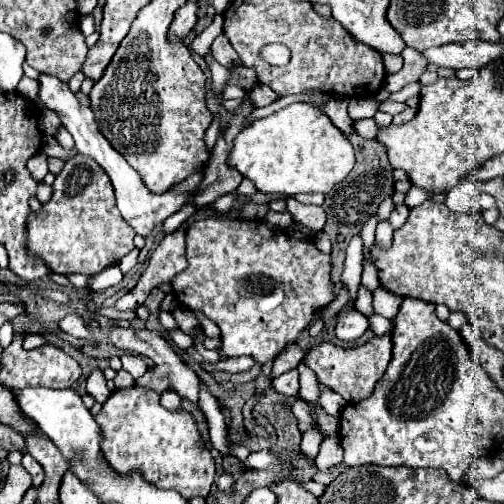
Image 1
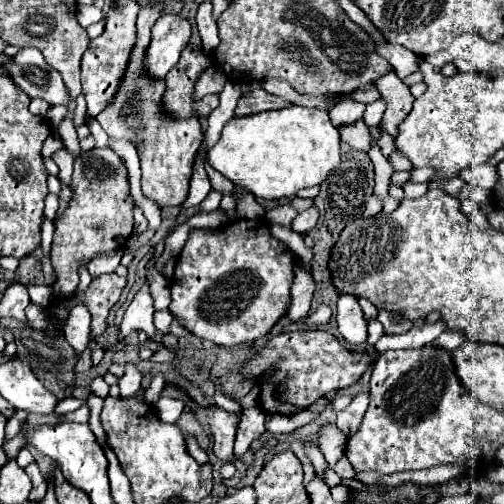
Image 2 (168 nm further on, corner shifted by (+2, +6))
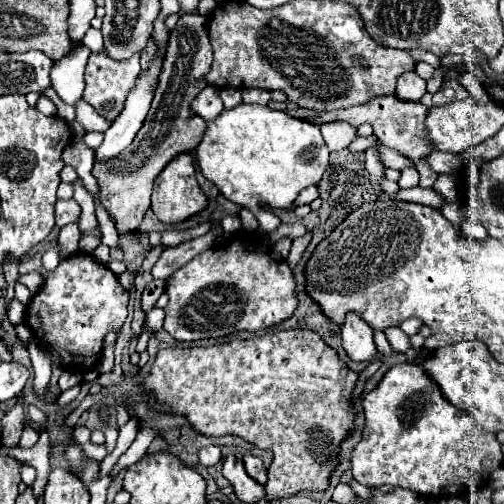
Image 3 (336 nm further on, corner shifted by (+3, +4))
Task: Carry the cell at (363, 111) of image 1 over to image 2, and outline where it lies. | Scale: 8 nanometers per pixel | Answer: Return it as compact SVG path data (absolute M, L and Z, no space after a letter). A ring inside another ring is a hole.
M342 100L340 104L336 104L328 114L330 114L330 122L340 128L340 126L348 126L354 124L362 118L364 114L364 104L356 102L356 100Z

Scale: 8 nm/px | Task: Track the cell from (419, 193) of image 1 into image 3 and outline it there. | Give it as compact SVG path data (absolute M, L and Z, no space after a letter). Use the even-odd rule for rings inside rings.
M415 166L405 168L399 178L399 188L415 188L417 184L419 184L419 174L417 174Z

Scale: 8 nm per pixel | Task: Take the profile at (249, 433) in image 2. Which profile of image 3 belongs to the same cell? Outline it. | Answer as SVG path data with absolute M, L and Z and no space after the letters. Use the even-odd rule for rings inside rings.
M245 460L245 468L251 478L255 478L259 484L265 484L265 466L261 460Z

